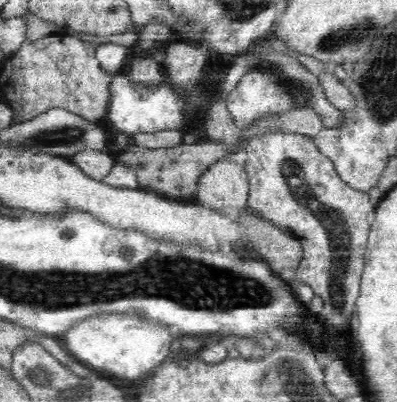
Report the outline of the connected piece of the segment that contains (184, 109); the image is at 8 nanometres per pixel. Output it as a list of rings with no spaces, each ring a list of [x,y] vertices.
[[[116,74],[111,76],[110,100],[108,101],[108,120],[112,126],[123,135],[154,134],[160,130],[180,130],[186,124],[186,114],[190,112],[190,105],[184,98],[172,90],[172,86],[164,86],[160,90],[148,90],[136,86],[128,76]]]

